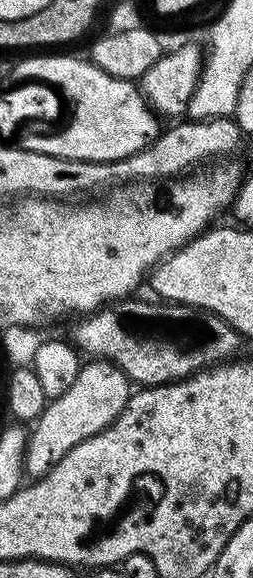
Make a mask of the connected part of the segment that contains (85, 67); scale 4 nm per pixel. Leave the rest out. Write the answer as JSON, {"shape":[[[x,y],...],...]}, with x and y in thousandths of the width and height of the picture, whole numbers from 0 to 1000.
{"shape":[[[186,93],[186,107],[162,111],[209,114],[202,140],[249,145],[249,152],[281,159],[281,173],[296,173],[296,208],[281,208],[281,221],[237,235],[91,242],[119,263],[372,284],[439,284],[451,277],[490,277],[542,266],[628,234],[632,202],[569,173],[538,140],[447,135],[447,128],[415,128],[415,121],[344,100],[308,104],[296,97]]]}

